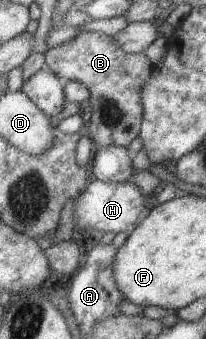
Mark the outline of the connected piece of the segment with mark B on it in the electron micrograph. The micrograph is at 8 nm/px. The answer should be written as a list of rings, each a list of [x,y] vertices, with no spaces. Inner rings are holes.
[[[82,30],[71,40],[48,48],[45,67],[63,82],[80,82],[88,91],[90,123],[88,136],[97,147],[117,145],[128,147],[137,137],[141,122],[139,89],[148,79],[153,64],[142,53],[131,54],[121,50],[117,41],[102,32]]]

